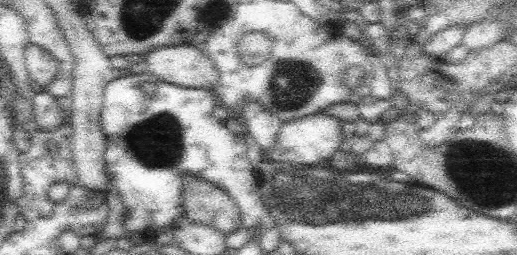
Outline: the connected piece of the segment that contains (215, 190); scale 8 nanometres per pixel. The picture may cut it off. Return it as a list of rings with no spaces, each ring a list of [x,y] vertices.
[[[183,176],[183,199],[185,216],[197,224],[215,226],[227,235],[243,227],[236,201],[225,190],[207,180],[197,176]]]

